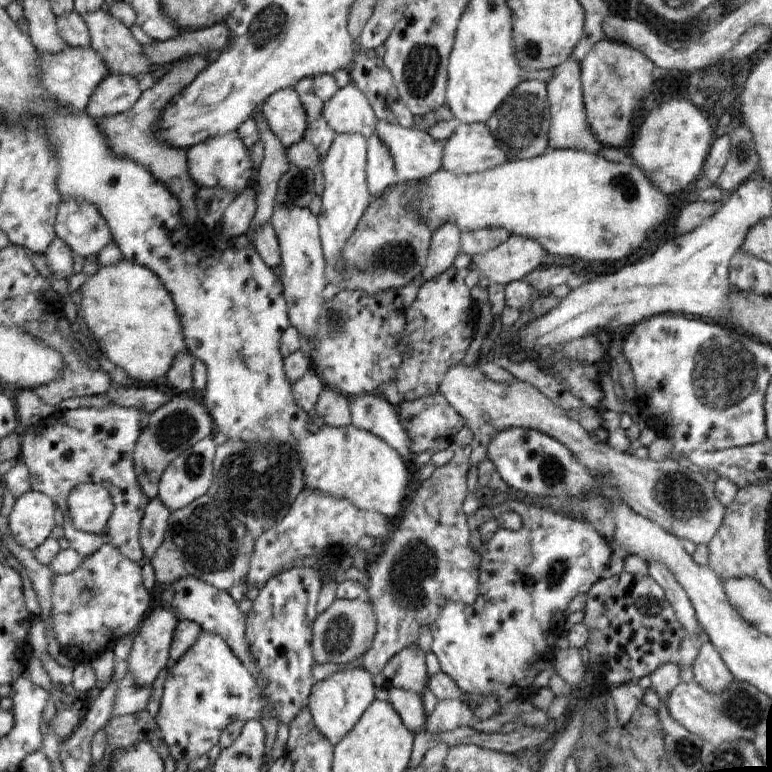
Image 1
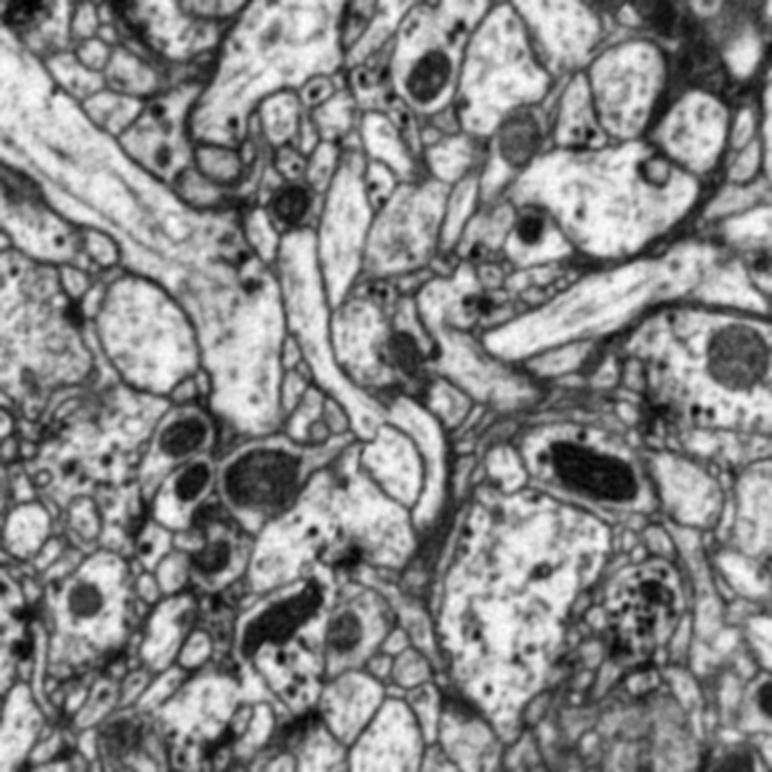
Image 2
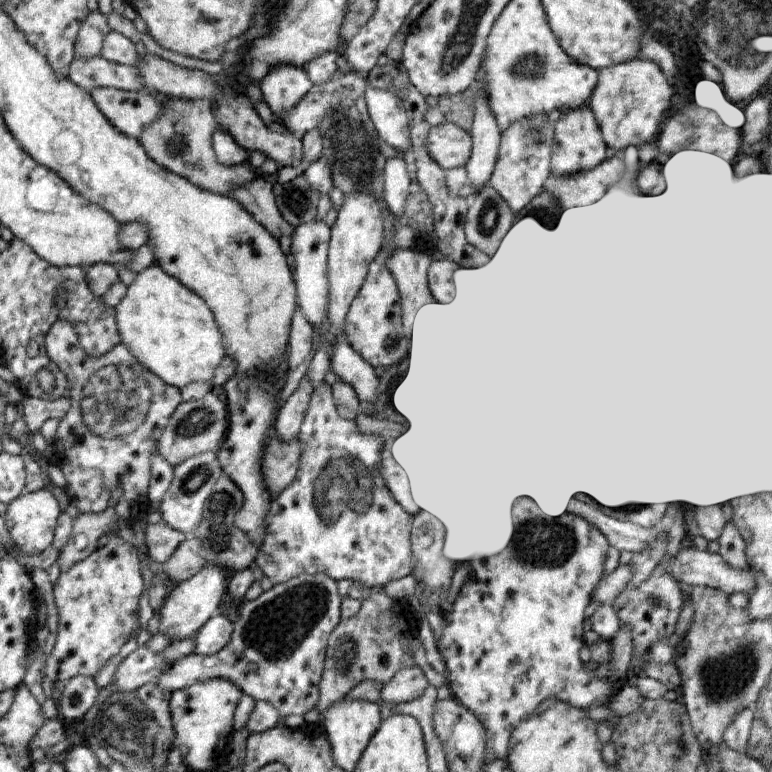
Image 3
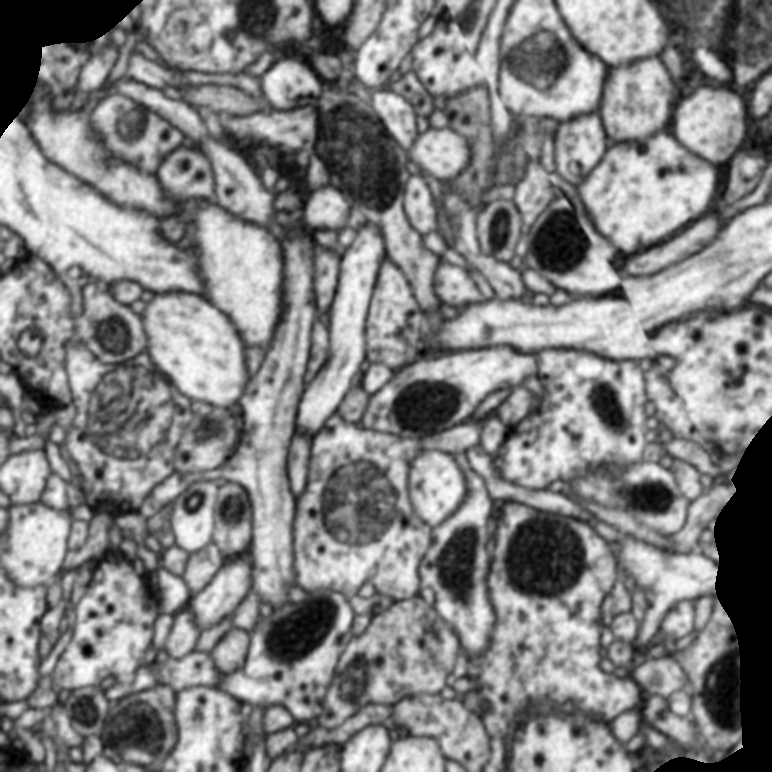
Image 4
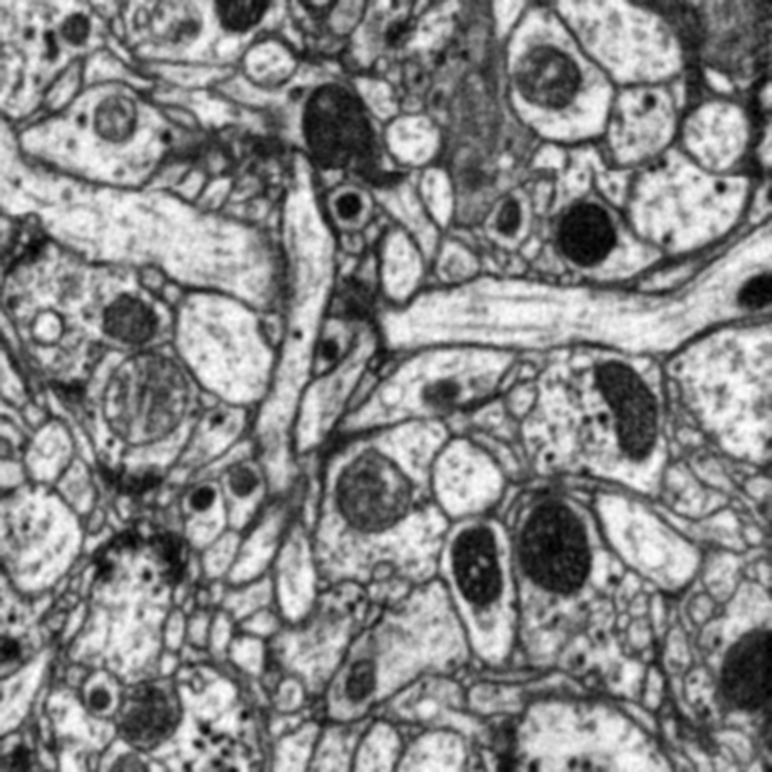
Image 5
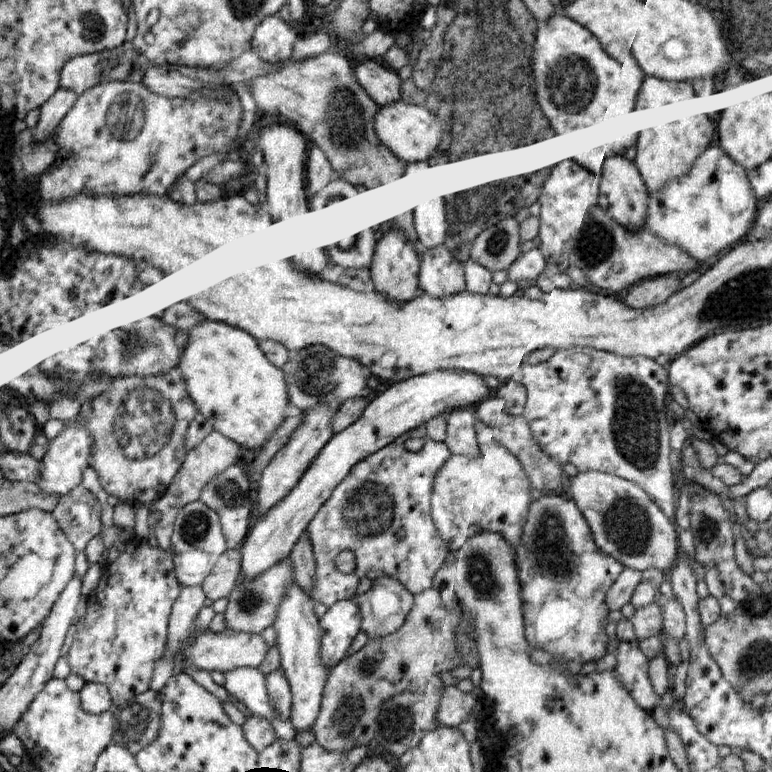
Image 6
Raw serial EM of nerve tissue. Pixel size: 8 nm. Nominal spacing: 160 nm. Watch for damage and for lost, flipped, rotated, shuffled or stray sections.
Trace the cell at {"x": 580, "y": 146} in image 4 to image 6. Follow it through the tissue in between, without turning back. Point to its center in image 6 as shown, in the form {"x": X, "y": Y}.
{"x": 623, "y": 196}

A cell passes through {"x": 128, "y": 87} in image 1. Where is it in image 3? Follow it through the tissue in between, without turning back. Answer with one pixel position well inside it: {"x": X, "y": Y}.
{"x": 131, "y": 112}

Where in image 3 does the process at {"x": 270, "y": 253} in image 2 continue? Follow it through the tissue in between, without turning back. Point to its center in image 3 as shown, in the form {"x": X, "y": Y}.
{"x": 259, "y": 198}

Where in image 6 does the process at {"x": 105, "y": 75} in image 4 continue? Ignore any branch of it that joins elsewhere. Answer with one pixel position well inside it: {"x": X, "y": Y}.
{"x": 59, "y": 107}

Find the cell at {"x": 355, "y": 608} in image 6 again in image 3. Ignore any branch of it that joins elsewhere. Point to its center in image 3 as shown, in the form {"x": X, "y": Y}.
{"x": 278, "y": 650}

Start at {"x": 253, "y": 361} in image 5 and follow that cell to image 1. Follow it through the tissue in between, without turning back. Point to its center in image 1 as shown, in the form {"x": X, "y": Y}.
{"x": 130, "y": 312}

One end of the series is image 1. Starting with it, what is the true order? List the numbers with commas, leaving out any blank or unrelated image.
1, 2, 3, 4, 5, 6

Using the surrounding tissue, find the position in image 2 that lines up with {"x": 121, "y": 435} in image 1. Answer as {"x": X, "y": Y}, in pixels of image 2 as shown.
{"x": 115, "y": 445}

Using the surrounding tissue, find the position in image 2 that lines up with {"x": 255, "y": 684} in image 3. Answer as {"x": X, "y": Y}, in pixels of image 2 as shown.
{"x": 261, "y": 674}

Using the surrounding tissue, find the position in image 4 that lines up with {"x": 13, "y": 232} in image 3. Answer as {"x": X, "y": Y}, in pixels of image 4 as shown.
{"x": 20, "y": 244}

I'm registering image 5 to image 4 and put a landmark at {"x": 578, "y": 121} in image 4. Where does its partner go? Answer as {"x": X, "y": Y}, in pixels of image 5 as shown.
{"x": 571, "y": 134}

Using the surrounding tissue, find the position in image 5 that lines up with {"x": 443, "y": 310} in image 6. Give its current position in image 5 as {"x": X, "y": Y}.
{"x": 456, "y": 289}

